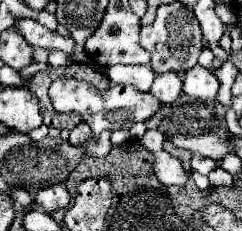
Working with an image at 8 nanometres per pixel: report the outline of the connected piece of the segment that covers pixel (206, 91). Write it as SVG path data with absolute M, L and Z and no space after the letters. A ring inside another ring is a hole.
M193 66L191 70L185 72L183 76L183 92L195 98L217 98L219 92L219 78L215 74L211 74L207 68L203 66Z

